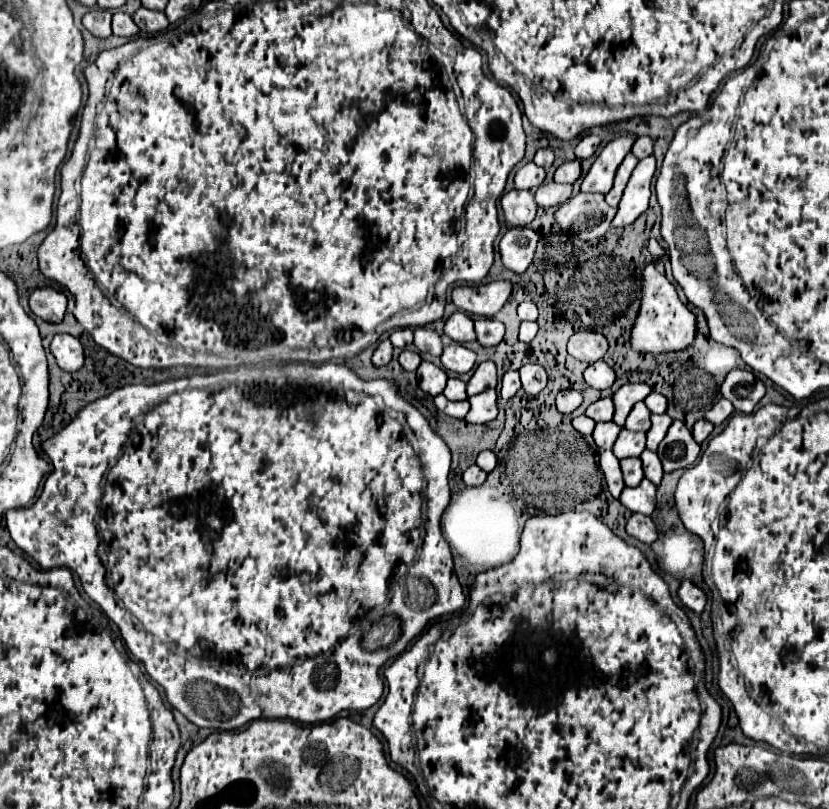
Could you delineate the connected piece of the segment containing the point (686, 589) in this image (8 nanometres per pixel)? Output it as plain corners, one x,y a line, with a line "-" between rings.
687,580
681,582
679,598
681,598
681,602
683,602
687,608
691,608
691,610
697,612
697,614
701,614
701,612
705,610
707,594
705,594
699,586
695,586
693,582
687,582

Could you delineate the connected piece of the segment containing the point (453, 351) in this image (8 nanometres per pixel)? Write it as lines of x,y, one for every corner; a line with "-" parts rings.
453,342
443,350
441,364
443,364
445,370
457,372
457,374
465,374
475,366
475,352
471,352
465,346

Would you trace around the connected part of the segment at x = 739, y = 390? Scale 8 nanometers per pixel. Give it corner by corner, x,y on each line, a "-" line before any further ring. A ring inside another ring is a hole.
731,370
721,384
723,398
731,400
743,414
751,414
765,396
765,384
751,370

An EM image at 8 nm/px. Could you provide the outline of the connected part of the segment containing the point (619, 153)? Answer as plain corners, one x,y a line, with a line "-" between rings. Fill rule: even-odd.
619,136
619,138
611,140
601,150
601,154
593,162
591,170
583,178
581,190
583,192
603,192
603,194
607,194
611,190
611,186
613,186
615,172
617,172
619,164
623,162
623,158
629,154
635,138
637,136

